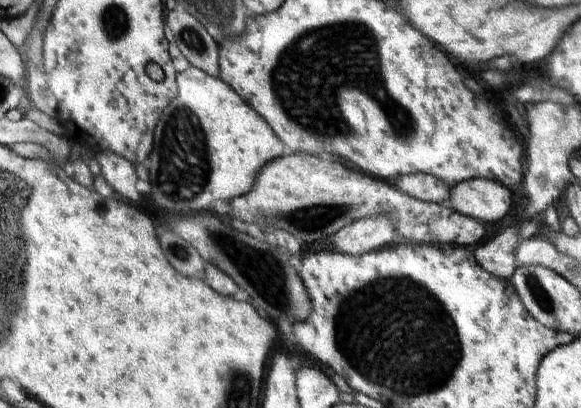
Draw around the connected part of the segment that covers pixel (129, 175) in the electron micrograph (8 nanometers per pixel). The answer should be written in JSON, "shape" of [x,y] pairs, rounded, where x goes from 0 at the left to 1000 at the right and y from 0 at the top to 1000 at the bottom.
{"shape":[[[174,370],[165,382],[165,392],[169,392],[181,444],[203,471],[201,475],[220,485],[224,495],[244,493],[244,478],[234,463],[238,431],[232,402],[186,370]]]}

